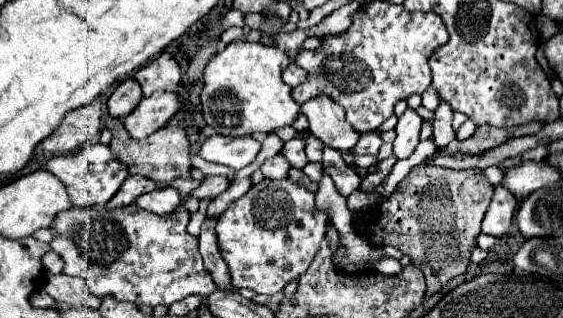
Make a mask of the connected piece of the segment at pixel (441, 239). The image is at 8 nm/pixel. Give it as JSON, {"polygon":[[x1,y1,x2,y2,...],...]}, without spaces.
{"polygon":[[418,166,392,196,380,200,380,204,376,206,378,216,372,222,360,224,356,230,362,238,372,242,374,246,388,244,398,248,402,254,410,256,412,262,420,266,420,270,426,276,426,286,428,286,426,296,434,296,452,278,466,272,490,198,492,198,492,186,486,182,482,170,450,170,440,166]]}

